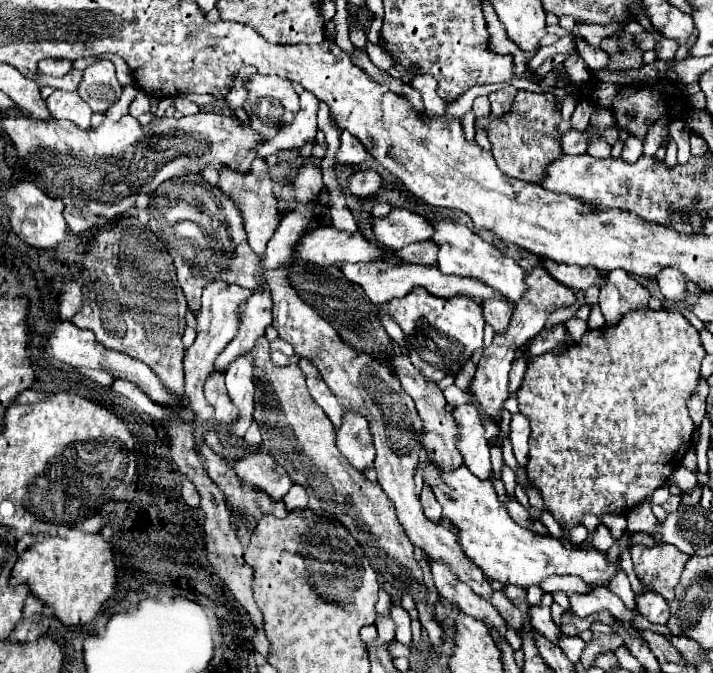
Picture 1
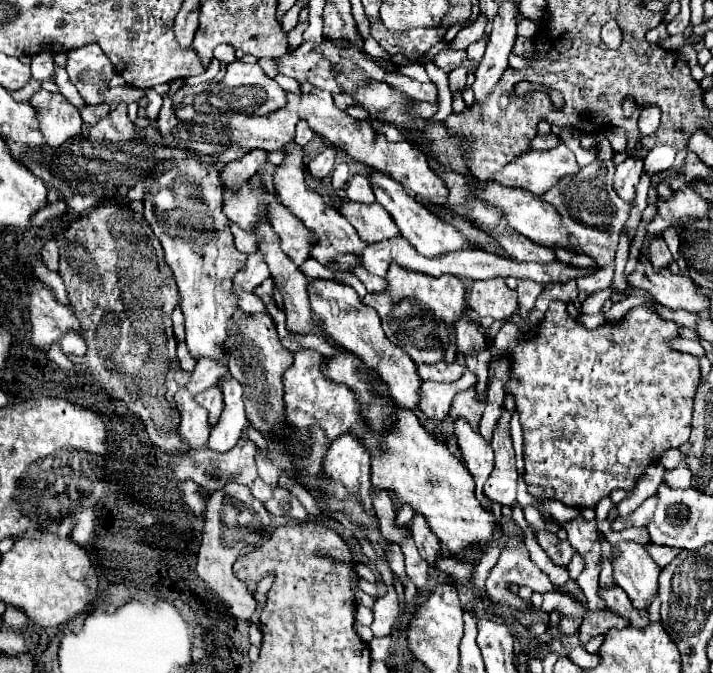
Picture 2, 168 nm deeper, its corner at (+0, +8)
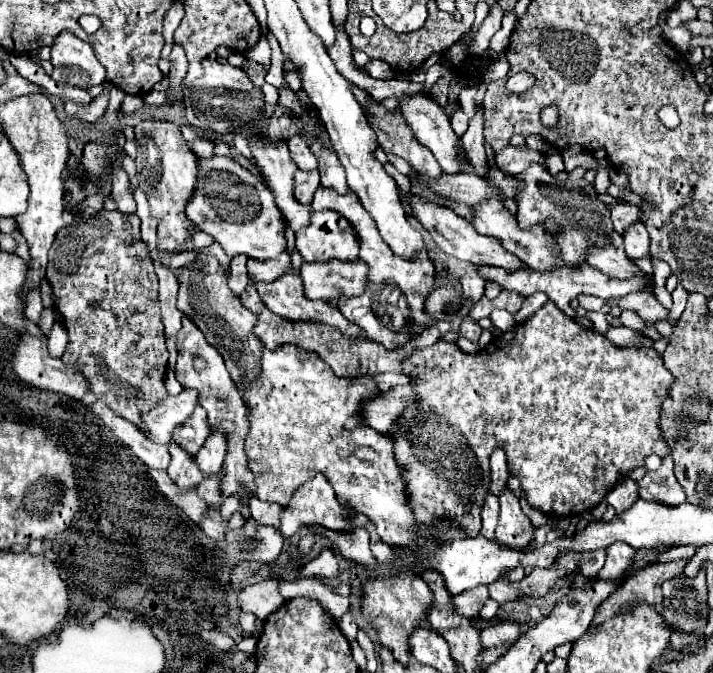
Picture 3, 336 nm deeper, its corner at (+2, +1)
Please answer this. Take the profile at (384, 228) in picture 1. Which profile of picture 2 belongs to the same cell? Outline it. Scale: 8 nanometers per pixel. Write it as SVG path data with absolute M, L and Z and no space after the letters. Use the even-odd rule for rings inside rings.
M343 201L339 207L339 213L355 227L357 235L367 245L393 239L399 235L389 213L385 213L385 209L381 209L381 205L377 203L363 205L353 201Z

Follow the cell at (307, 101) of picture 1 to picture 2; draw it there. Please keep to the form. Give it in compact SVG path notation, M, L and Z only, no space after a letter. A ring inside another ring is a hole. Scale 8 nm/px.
M299 121L297 123L297 131L295 131L295 143L301 145L301 147L305 147L311 141L311 137L313 137L313 131L307 129L305 121Z

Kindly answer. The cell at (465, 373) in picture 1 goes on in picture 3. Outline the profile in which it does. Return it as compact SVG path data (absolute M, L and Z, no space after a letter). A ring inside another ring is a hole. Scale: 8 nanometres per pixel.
M467 318L467 320L463 320L459 334L477 344L477 342L479 342L479 336L481 336L481 326L479 326L475 320L469 320L469 318Z

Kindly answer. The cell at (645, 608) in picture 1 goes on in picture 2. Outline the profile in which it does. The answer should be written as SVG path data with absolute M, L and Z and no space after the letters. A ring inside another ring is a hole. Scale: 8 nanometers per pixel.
M621 541L613 545L613 553L615 583L629 595L633 607L645 613L657 595L657 577L661 569L639 543Z

